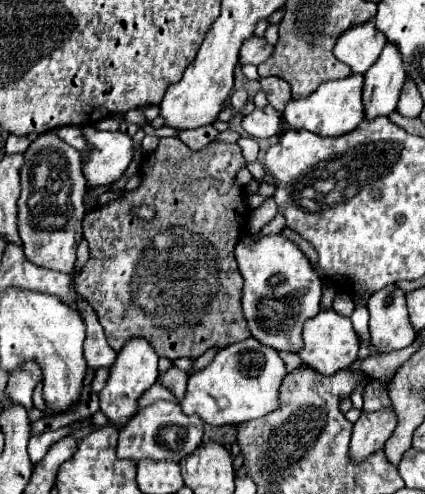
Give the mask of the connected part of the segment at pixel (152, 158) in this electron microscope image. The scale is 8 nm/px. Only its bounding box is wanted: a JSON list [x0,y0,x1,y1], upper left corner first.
[74,138,250,360]

